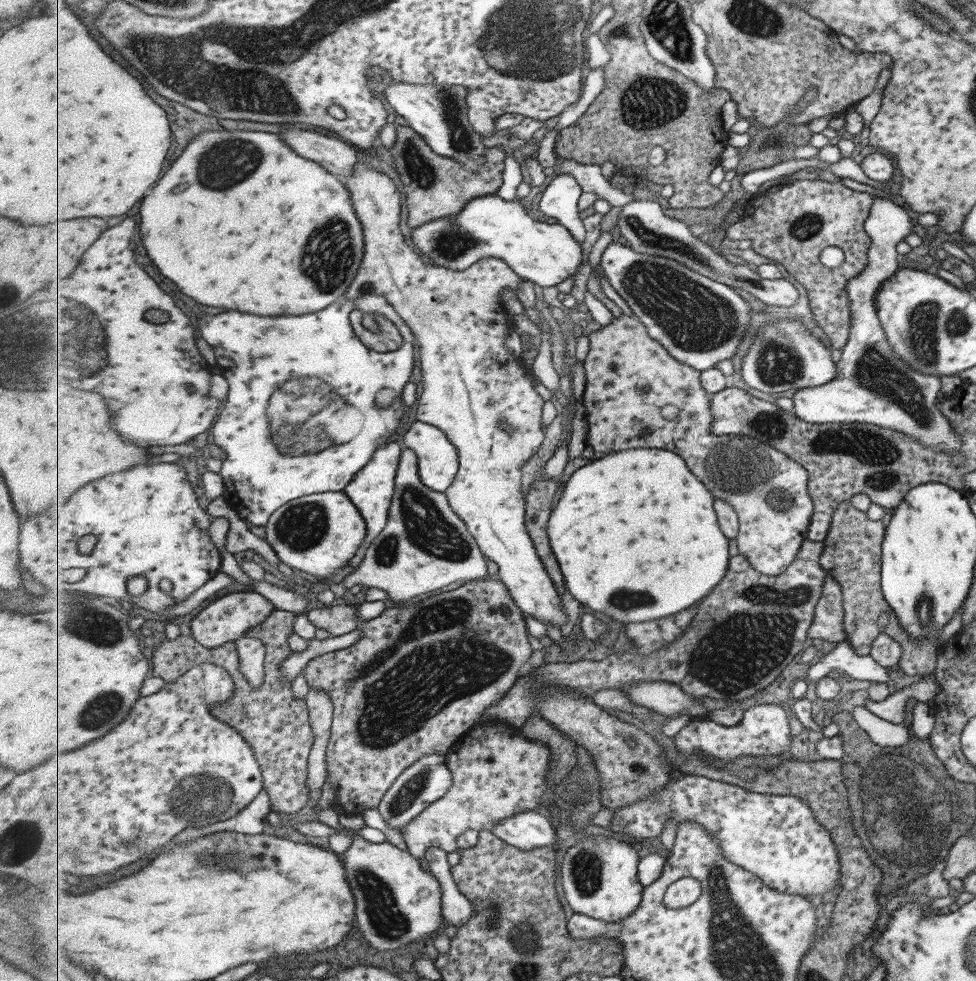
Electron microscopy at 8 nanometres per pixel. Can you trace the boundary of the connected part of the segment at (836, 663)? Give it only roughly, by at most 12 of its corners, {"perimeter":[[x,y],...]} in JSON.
{"perimeter":[[847,641],[813,665],[813,680],[839,671],[855,680],[884,683],[886,668],[859,656]]}

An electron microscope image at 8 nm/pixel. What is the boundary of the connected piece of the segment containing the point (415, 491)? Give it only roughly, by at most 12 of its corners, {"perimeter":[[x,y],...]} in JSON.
{"perimeter":[[402,450],[390,519],[346,575],[393,602],[488,578],[444,492]]}

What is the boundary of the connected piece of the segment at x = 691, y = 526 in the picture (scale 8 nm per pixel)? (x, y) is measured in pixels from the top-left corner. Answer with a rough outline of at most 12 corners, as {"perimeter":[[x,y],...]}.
{"perimeter":[[667,449],[579,468],[551,516],[568,591],[622,623],[699,604],[732,559]]}

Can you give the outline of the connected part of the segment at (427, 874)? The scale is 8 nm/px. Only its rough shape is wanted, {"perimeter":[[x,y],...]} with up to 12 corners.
{"perimeter":[[358,836],[340,854],[359,928],[399,950],[445,926],[441,881]]}

